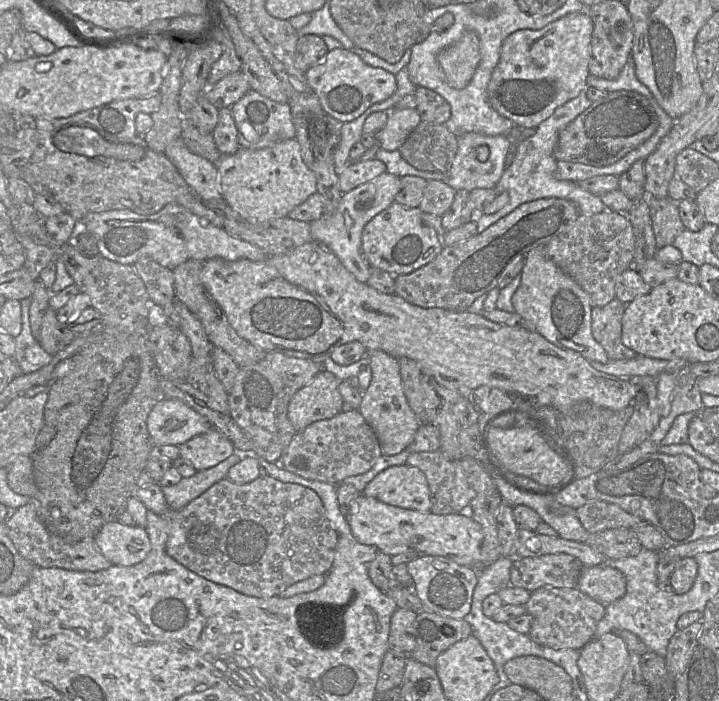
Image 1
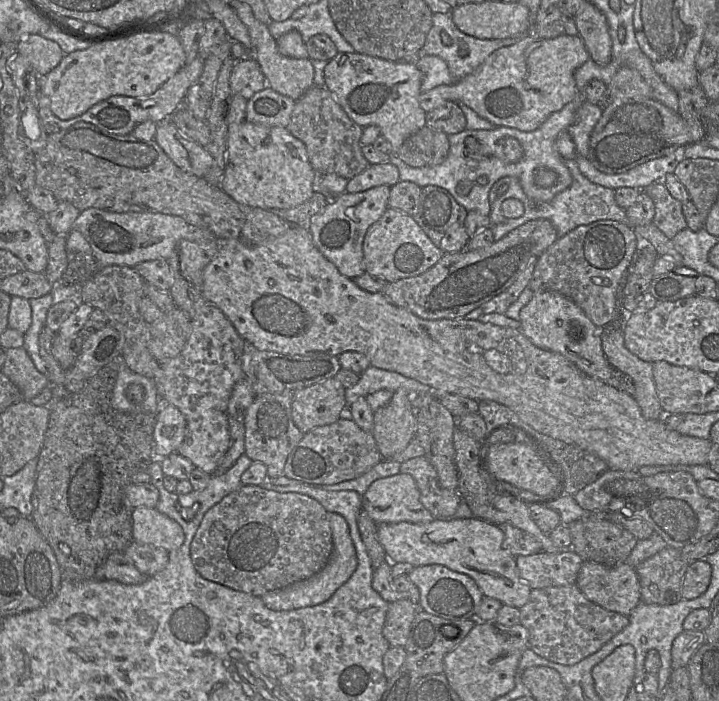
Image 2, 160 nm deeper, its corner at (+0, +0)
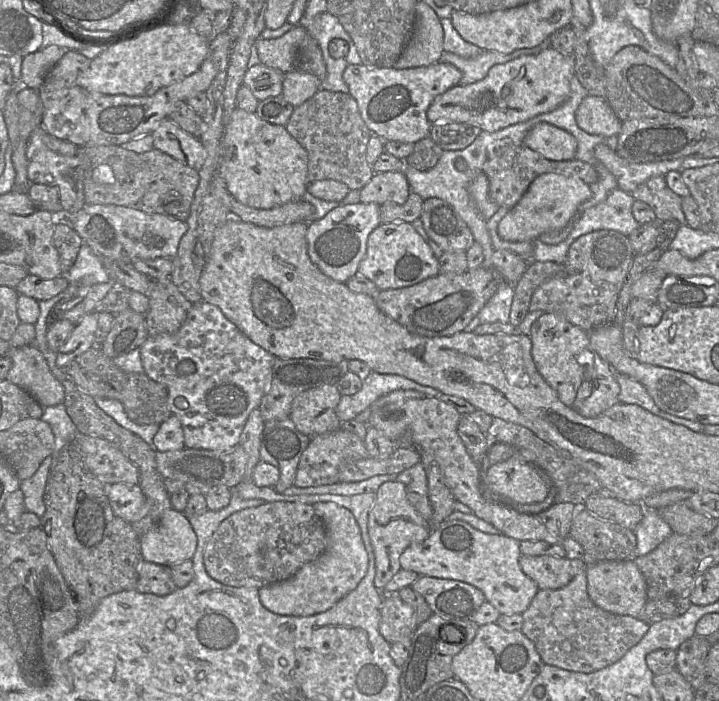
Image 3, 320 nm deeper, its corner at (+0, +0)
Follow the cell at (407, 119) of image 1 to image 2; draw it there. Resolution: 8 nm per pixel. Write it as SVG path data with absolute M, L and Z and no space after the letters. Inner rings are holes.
M357 52L340 53L324 68L324 87L336 98L346 114L361 127L377 126L395 154L404 141L426 125L421 108L422 73L413 63L392 62Z

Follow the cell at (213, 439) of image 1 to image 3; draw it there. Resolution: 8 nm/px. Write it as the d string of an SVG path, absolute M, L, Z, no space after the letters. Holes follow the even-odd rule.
M204 300L192 304L184 323L176 332L149 335L140 350L145 374L167 388L168 408L181 421L184 447L227 452L239 445L250 413L259 409L261 399L267 392L274 355L250 340L217 306ZM184 360L195 363L194 373L178 373L177 366Z

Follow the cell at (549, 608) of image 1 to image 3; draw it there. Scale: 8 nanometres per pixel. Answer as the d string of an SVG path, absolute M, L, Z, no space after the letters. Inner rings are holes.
M586 568L559 589L539 589L522 613L521 632L535 645L544 664L591 673L620 660L640 642L648 623L629 615L616 615L596 606L587 592Z

